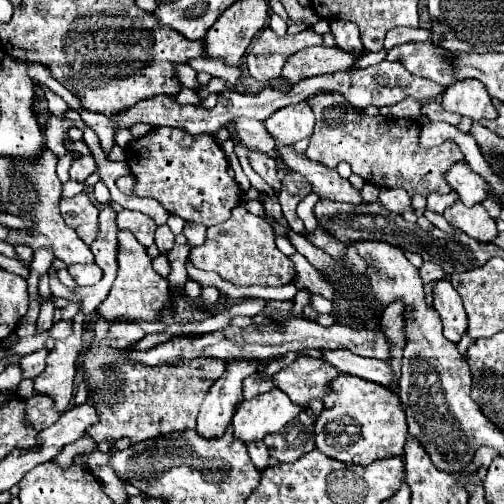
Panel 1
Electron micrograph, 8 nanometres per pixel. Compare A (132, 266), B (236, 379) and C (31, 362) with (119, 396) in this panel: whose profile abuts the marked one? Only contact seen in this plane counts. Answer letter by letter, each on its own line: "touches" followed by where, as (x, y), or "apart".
A: touches (124, 321)
B: touches (206, 392)
C: apart

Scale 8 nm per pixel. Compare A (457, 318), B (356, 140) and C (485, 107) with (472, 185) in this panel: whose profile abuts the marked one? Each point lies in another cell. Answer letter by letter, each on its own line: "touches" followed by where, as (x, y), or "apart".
A: apart
B: touches (447, 171)
C: apart

